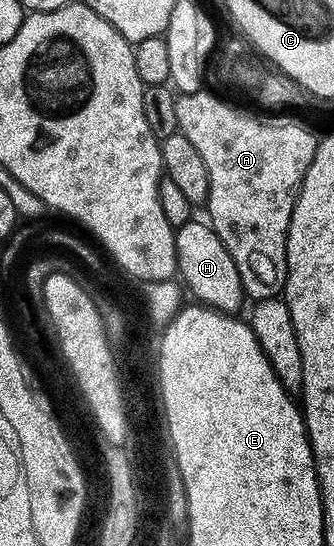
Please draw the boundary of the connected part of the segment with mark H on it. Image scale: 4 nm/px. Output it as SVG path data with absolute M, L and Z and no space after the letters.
M191 219L188 223L177 226L174 238L180 281L188 290L189 296L191 293L194 296L191 298L197 299L201 304L209 305L212 309L218 309L221 313L237 314L242 301L244 302L240 271L236 271L236 263L232 263L228 247L220 243L212 226L205 220Z

